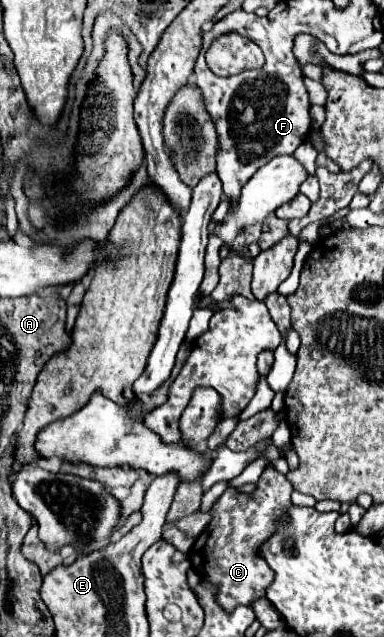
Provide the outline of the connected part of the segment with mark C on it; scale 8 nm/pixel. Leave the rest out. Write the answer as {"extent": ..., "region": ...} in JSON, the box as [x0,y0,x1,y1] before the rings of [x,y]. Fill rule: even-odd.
{"extent":[189,465,293,613],"region":[[[267,465],[261,473],[255,491],[243,493],[235,487],[227,491],[209,509],[211,521],[205,531],[195,539],[189,559],[191,567],[215,587],[215,601],[223,611],[233,613],[239,605],[253,605],[253,601],[265,597],[265,589],[273,581],[273,569],[261,557],[261,545],[277,533],[281,521],[289,523],[285,513],[289,511],[293,485],[275,467]]]}

